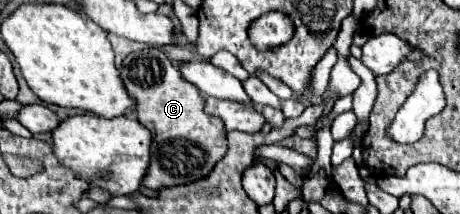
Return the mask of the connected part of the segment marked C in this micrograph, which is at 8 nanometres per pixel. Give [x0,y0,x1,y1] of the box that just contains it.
[122,48,228,190]

